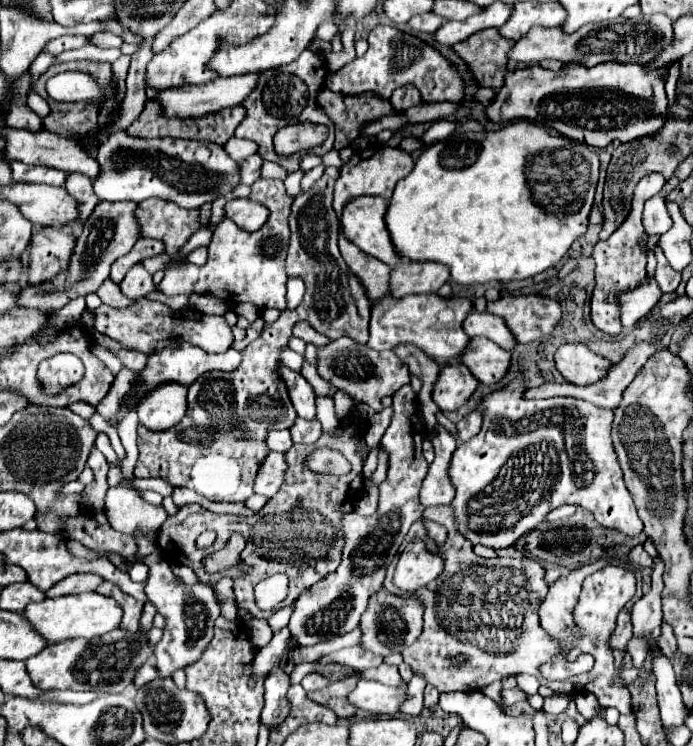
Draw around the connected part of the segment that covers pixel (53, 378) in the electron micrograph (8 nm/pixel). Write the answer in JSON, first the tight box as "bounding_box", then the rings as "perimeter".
{"bounding_box":[37,354,83,396],"perimeter":[[[57,354],[39,364],[37,378],[49,396],[57,396],[83,378],[83,362],[73,354]]]}

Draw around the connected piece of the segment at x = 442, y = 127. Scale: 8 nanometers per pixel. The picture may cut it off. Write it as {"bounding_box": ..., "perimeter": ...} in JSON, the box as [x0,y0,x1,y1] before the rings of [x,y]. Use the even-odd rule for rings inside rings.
{"bounding_box":[421,120,457,146],"perimeter":[[[437,120],[437,122],[433,122],[433,126],[421,136],[421,140],[423,140],[425,146],[431,146],[433,142],[443,140],[445,136],[451,136],[451,134],[455,132],[455,128],[457,128],[457,122],[455,122],[455,120]]]}

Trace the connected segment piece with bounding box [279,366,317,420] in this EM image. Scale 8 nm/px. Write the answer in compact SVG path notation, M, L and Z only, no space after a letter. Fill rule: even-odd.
M281 366L279 374L289 386L289 396L297 410L297 416L305 420L315 420L315 398L317 396L315 396L313 386L299 372L293 372L287 366Z

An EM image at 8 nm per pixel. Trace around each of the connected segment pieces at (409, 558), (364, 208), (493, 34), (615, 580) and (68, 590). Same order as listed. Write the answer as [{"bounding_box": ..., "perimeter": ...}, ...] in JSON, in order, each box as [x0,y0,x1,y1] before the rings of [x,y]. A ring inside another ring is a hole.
[{"bounding_box":[393,540,444,592],"perimeter":[[[413,540],[399,554],[393,584],[405,592],[415,592],[435,580],[443,569],[444,561],[440,555],[428,551],[423,540]]]},{"bounding_box":[341,196,399,266],"perimeter":[[[359,196],[345,206],[341,224],[343,234],[365,254],[371,254],[377,260],[395,266],[399,262],[399,256],[385,226],[387,206],[387,200],[381,196]]]},{"bounding_box":[453,30,513,88],"perimeter":[[[481,30],[465,42],[455,44],[453,52],[467,64],[477,86],[501,88],[509,46],[513,46],[513,42],[501,38],[497,30]]]},{"bounding_box":[567,566,635,714],"perimeter":[[[605,566],[597,572],[593,572],[591,576],[587,576],[585,586],[583,586],[583,594],[581,594],[579,604],[574,610],[574,620],[577,622],[577,626],[581,628],[581,640],[577,642],[577,646],[567,656],[569,662],[573,662],[583,652],[587,652],[595,658],[593,694],[599,698],[601,706],[605,706],[605,708],[613,706],[621,714],[631,712],[631,694],[629,694],[629,690],[625,690],[621,686],[621,676],[619,676],[619,670],[615,668],[613,652],[609,648],[609,638],[617,626],[617,614],[633,596],[635,596],[635,574],[631,570],[625,570],[619,566]]]},{"bounding_box":[45,574,101,598],"perimeter":[[[71,574],[51,586],[45,596],[47,598],[57,598],[57,596],[67,596],[67,594],[81,594],[81,592],[93,592],[99,586],[101,576],[97,574]]]}]

